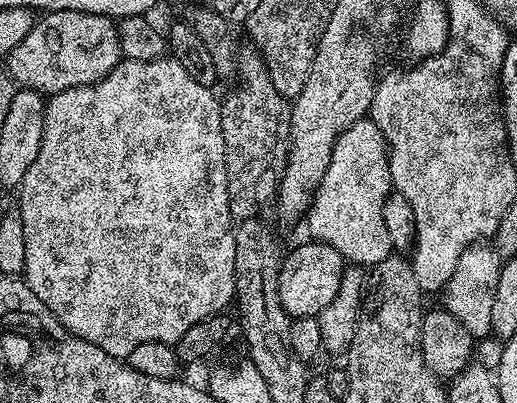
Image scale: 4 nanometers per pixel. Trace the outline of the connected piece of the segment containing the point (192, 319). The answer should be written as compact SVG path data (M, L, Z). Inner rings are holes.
M164 57L153 61L133 61L124 58L101 81L97 81L93 85L81 85L73 89L59 91L46 100L45 129L43 130L41 149L37 149L37 161L33 161L33 165L29 165L29 173L25 173L23 182L17 191L19 194L17 210L25 225L25 269L23 275L29 289L33 289L33 293L37 293L37 297L41 297L43 304L55 314L56 319L61 321L61 325L66 331L73 332L86 343L92 343L105 349L105 353L110 355L125 357L129 353L133 353L133 349L137 349L137 345L145 345L145 341L161 341L174 345L181 337L185 336L185 333L189 332L193 325L219 315L220 312L227 309L223 307L229 306L230 303L232 306L235 299L235 228L231 222L231 210L229 209L229 189L227 188L227 170L225 169L225 161L227 160L225 157L225 137L221 129L221 103L218 98L215 100L215 95L211 90L212 88L208 84L198 83L187 72L187 68L174 57Z

